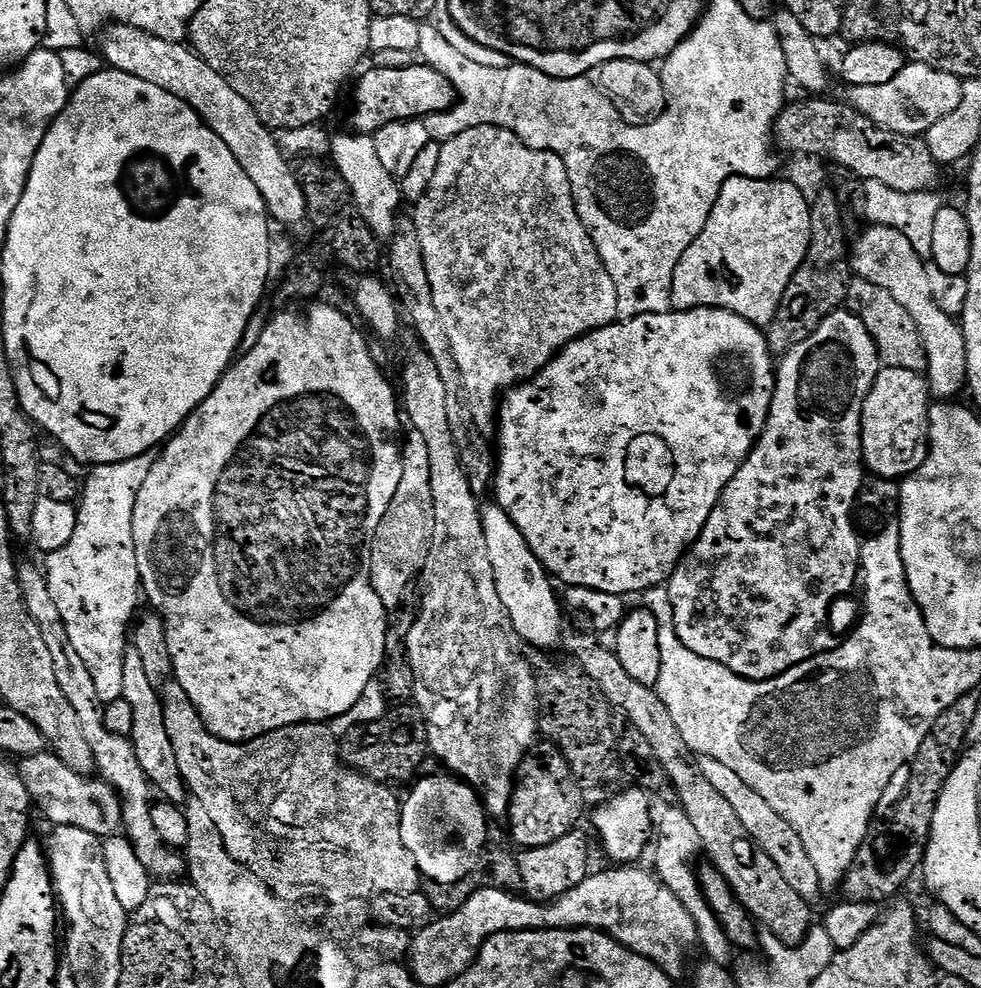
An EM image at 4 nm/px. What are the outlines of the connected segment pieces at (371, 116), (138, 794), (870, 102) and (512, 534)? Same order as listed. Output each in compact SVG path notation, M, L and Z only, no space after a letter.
M424 62L404 69L378 69L372 66L368 70L356 88L356 104L368 130L445 113L457 103L458 95L452 84L442 73Z
M21 563L19 569L20 585L28 613L42 630L42 638L50 649L50 658L54 658L54 674L58 677L58 686L62 689L62 694L66 694L66 702L74 706L74 714L78 714L82 734L86 742L90 742L90 750L96 759L99 775L116 789L124 804L122 828L128 841L134 846L134 852L141 859L142 866L146 866L148 873L157 881L168 882L173 878L183 877L186 872L185 857L177 849L168 847L161 834L158 834L157 827L154 826L153 786L142 770L142 762L138 762L138 754L134 750L131 739L119 736L107 729L104 721L105 705L101 701L100 691L94 682L94 674L90 674L90 666L82 662L82 654L78 654L78 650L74 650L74 642L70 642L70 634L66 630L62 610L58 610L58 602L54 602L54 594L50 594L47 575L42 571L41 565L39 568L36 564Z
M908 62L903 70L890 78L890 82L882 86L852 88L847 103L880 128L894 130L894 134L923 137L930 126L934 126L934 122L942 122L946 114L954 114L954 110L958 110L963 89L960 77L954 74L946 74L925 64Z
M495 502L489 504L489 508L487 505L481 511L480 517L482 530L486 534L486 550L490 550L490 566L494 566L498 594L502 597L502 606L506 606L510 622L514 622L514 630L525 645L552 650L560 640L560 627L564 624L560 617L561 597L559 600L552 589L553 577L542 566L534 550L530 550L522 530L514 526L510 514Z

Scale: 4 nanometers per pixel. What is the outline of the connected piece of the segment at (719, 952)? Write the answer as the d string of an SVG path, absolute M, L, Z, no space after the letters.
M659 798L653 801L651 816L655 822L657 833L653 835L651 844L645 848L645 855L652 856L653 871L694 918L697 941L701 949L704 948L707 955L705 957L711 963L727 967L734 955L734 949L729 939L726 938L725 931L721 929L716 915L710 910L700 888L699 875L695 868L696 861L694 862L696 854L698 856L702 850L697 830L691 825L690 818L686 816L682 807L677 804L669 804Z

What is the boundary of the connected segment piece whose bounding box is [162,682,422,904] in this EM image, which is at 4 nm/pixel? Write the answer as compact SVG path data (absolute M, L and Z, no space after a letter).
M175 682L163 685L162 699L164 702L164 717L166 718L166 730L170 734L170 742L174 742L174 754L178 754L178 768L182 774L188 791L202 806L206 806L206 811L210 818L214 818L214 826L218 826L218 834L222 834L222 842L226 850L242 866L246 866L278 898L289 902L295 902L302 898L322 898L329 904L338 902L342 898L362 898L368 900L378 894L398 894L399 892L414 892L421 887L422 875L415 864L410 850L406 848L406 843L402 840L402 830L400 829L401 801L396 801L396 796L391 787L387 784L379 784L377 780L371 780L363 772L347 765L340 759L340 745L338 738L333 734L331 727L327 723L319 724L291 724L282 730L274 730L265 736L259 736L253 740L248 740L245 744L235 744L226 742L218 738L202 722L194 702L182 690L182 686Z

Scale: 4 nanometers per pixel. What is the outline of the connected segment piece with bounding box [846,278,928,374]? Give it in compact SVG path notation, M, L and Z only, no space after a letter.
M849 279L846 308L857 316L866 330L870 330L870 338L874 338L883 367L927 373L926 350L922 346L918 326L914 326L914 318L906 314L905 308L897 302L894 294L890 294L890 290L882 290L882 286L874 286L874 282Z

